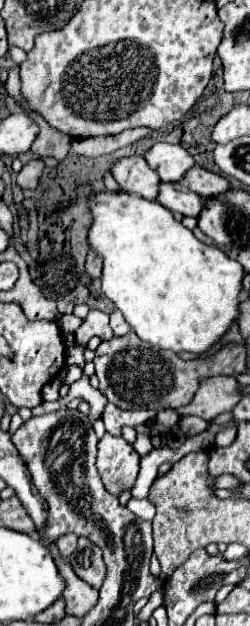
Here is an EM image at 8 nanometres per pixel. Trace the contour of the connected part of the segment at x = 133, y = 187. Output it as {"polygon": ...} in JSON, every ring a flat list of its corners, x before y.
{"polygon":[[127,156,119,158,111,168,113,178,119,182,119,186,129,192,143,196,147,200,157,198,157,184,159,176,155,170,151,170,143,156]]}

